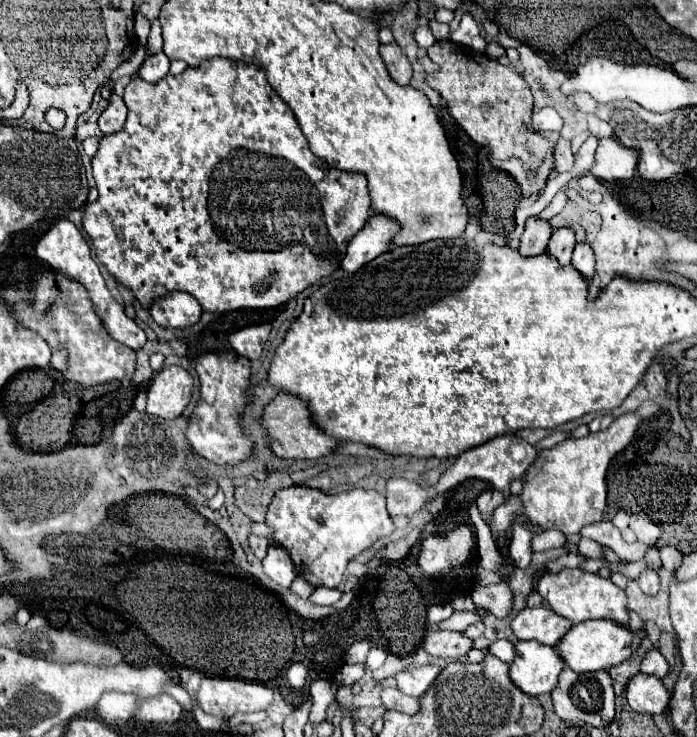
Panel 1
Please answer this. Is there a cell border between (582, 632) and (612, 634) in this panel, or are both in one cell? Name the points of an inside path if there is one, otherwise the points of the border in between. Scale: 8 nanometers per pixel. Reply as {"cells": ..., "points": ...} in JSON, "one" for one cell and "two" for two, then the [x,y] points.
{"cells":"one","points":[[597,635]]}

